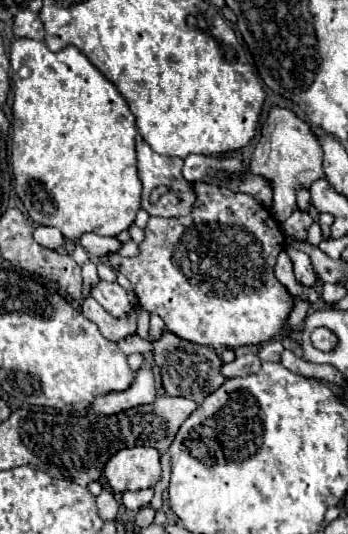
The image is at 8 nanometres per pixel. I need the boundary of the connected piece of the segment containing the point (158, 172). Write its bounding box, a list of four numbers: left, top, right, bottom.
[137,136,197,216]

